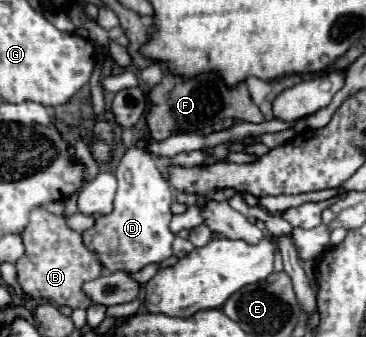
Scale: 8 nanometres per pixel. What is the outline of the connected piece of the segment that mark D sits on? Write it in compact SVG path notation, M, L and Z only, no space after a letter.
M136 142L134 148L126 150L122 162L116 168L118 190L114 198L114 210L94 222L92 228L82 232L84 246L96 254L102 266L110 272L138 272L146 264L164 262L172 256L172 240L168 224L172 218L170 202L172 188L164 174L158 170L154 158L146 150L146 142Z

